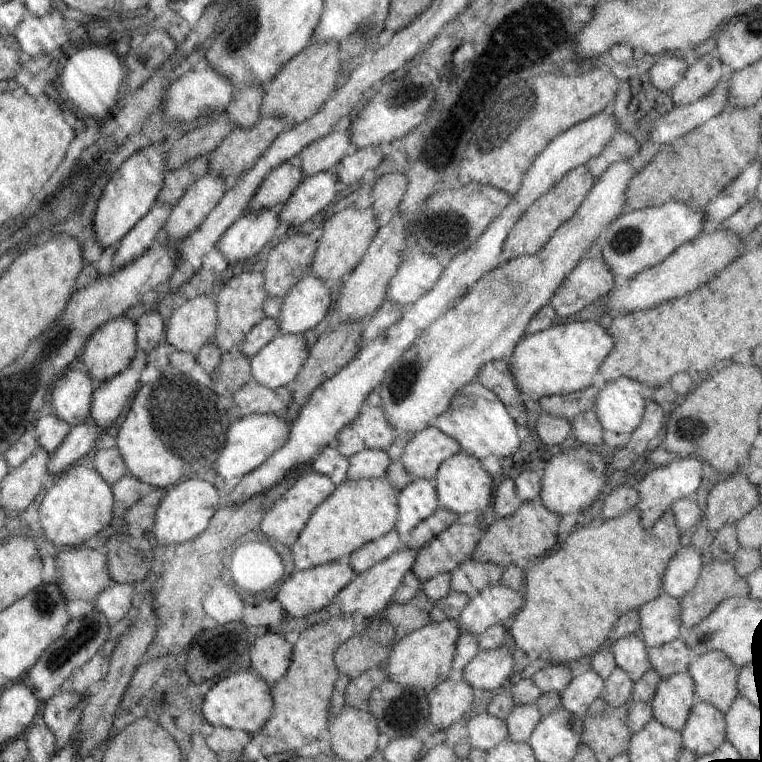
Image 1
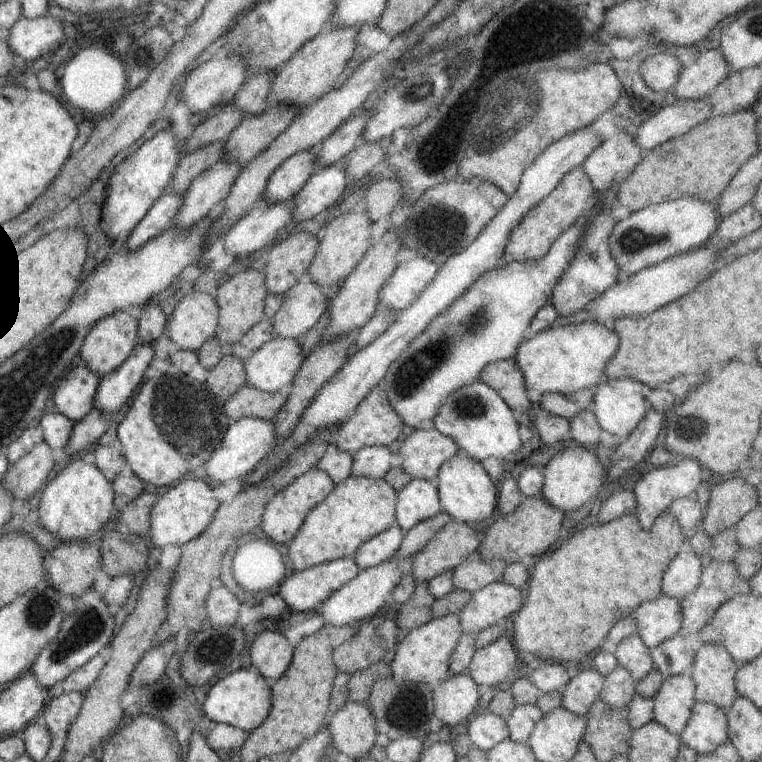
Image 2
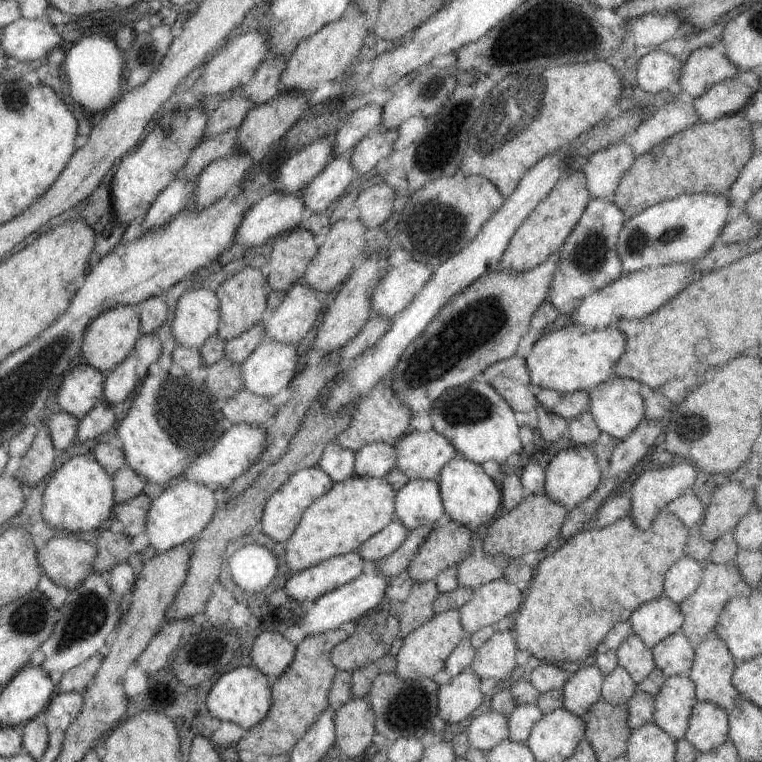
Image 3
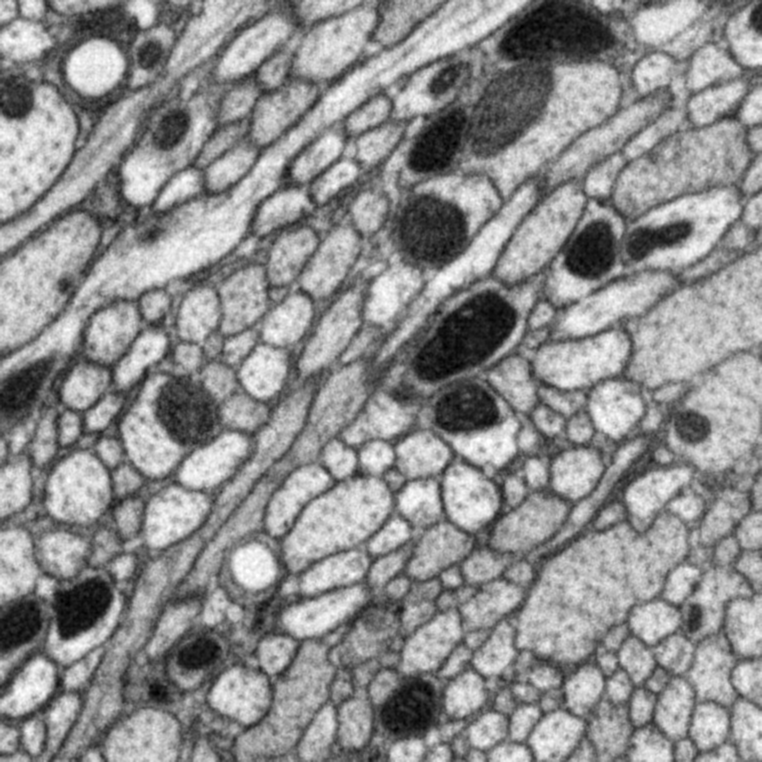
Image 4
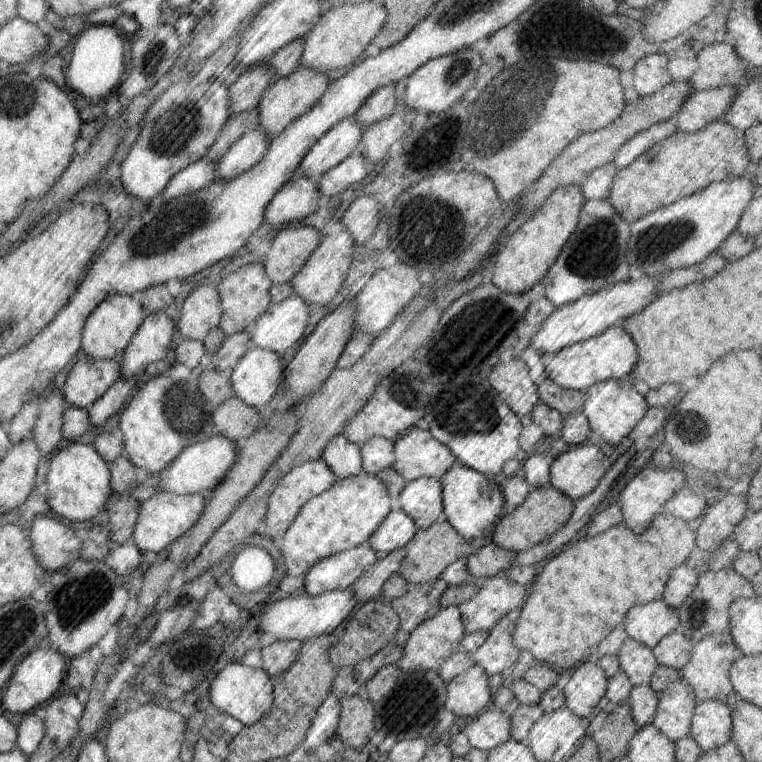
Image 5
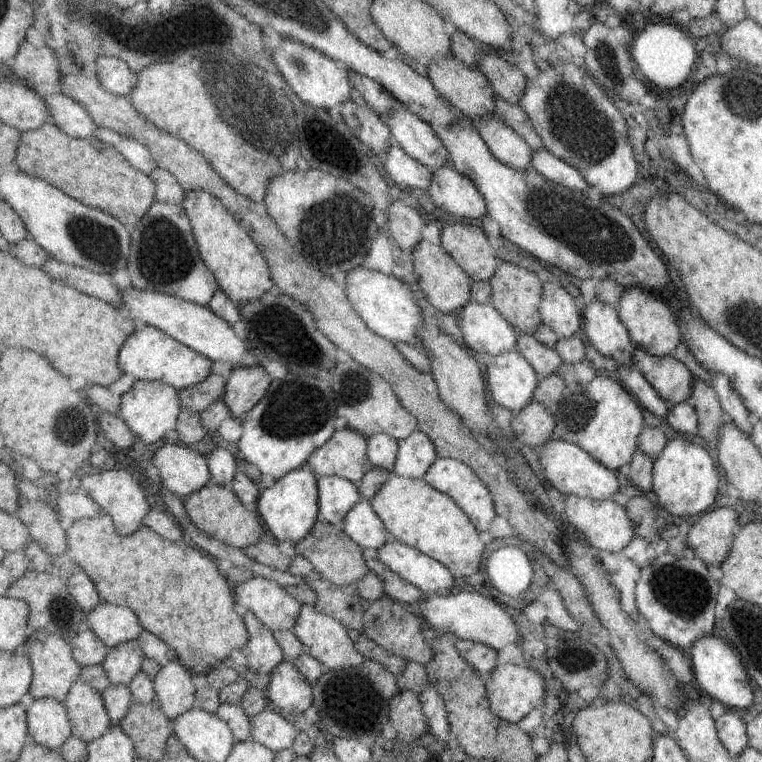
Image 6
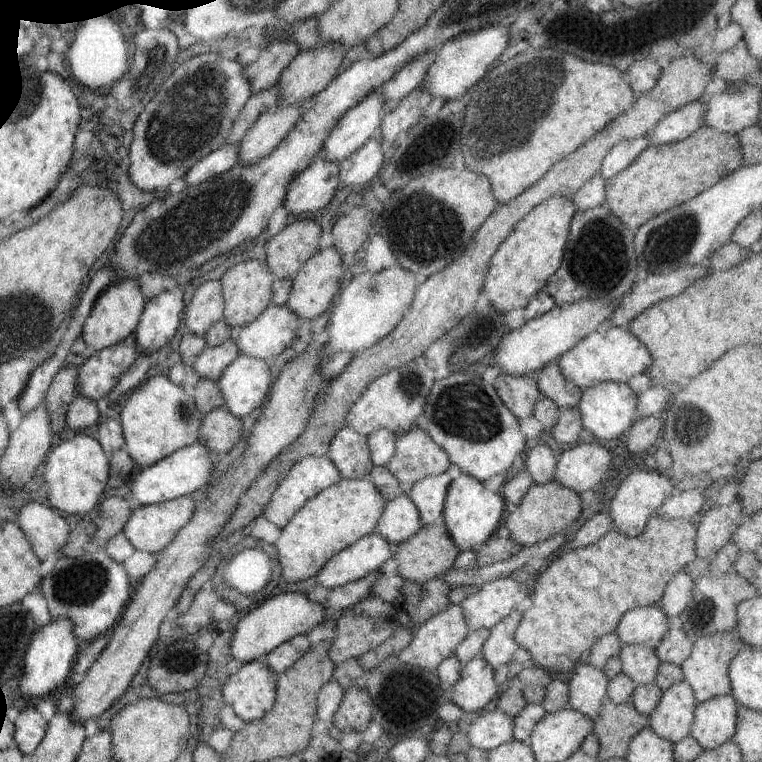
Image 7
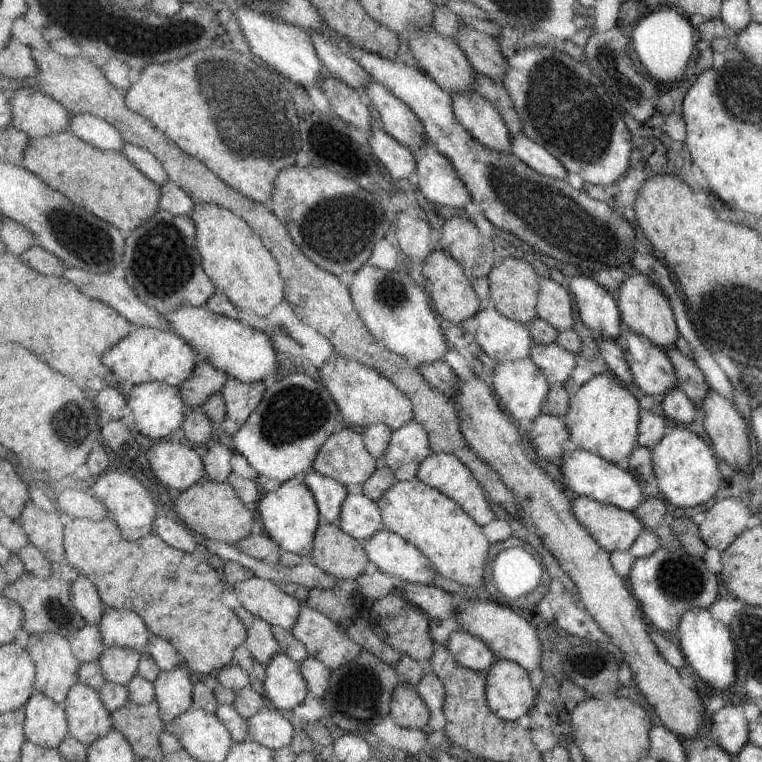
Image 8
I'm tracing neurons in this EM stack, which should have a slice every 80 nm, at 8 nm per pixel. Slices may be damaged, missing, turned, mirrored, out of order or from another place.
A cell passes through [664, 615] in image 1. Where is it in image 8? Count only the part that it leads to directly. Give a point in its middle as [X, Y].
[122, 628]

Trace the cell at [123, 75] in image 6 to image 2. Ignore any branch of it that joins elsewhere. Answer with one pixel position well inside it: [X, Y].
[660, 72]

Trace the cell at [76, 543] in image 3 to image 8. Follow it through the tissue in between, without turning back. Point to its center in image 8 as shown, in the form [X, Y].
[726, 520]

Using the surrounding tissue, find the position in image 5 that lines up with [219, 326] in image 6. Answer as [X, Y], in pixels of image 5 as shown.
[542, 326]

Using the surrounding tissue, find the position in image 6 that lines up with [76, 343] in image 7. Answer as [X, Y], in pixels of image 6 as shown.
[685, 343]

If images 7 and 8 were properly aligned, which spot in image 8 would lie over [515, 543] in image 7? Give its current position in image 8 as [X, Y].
[246, 543]

